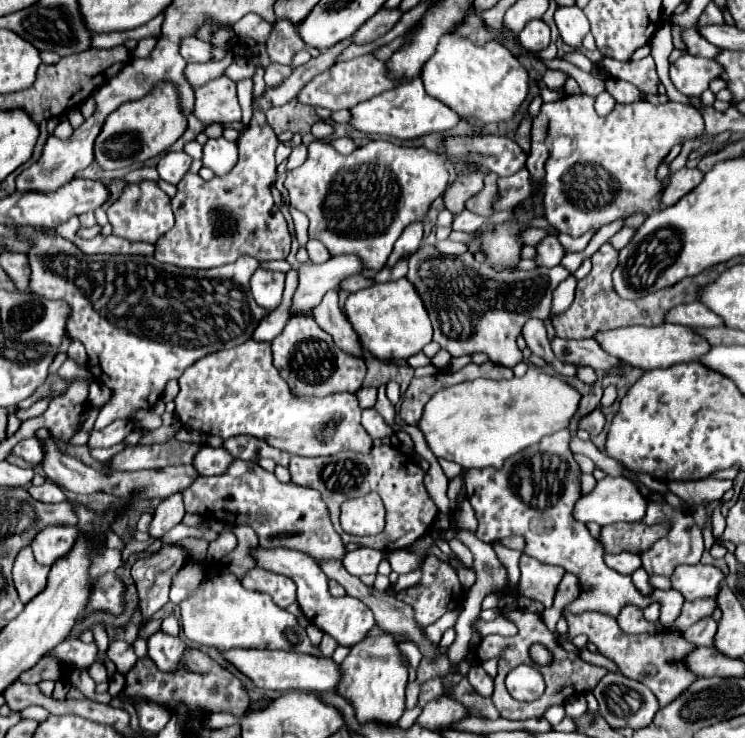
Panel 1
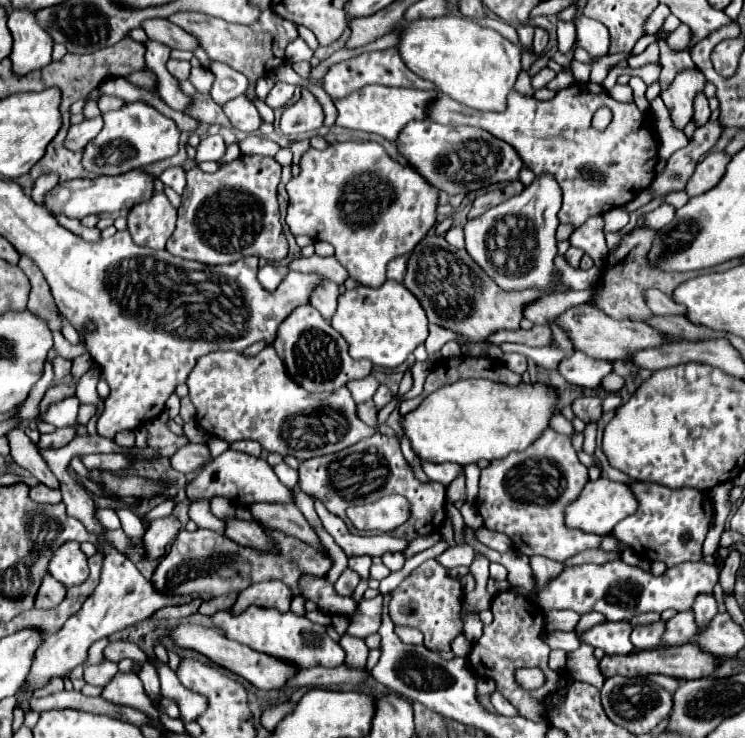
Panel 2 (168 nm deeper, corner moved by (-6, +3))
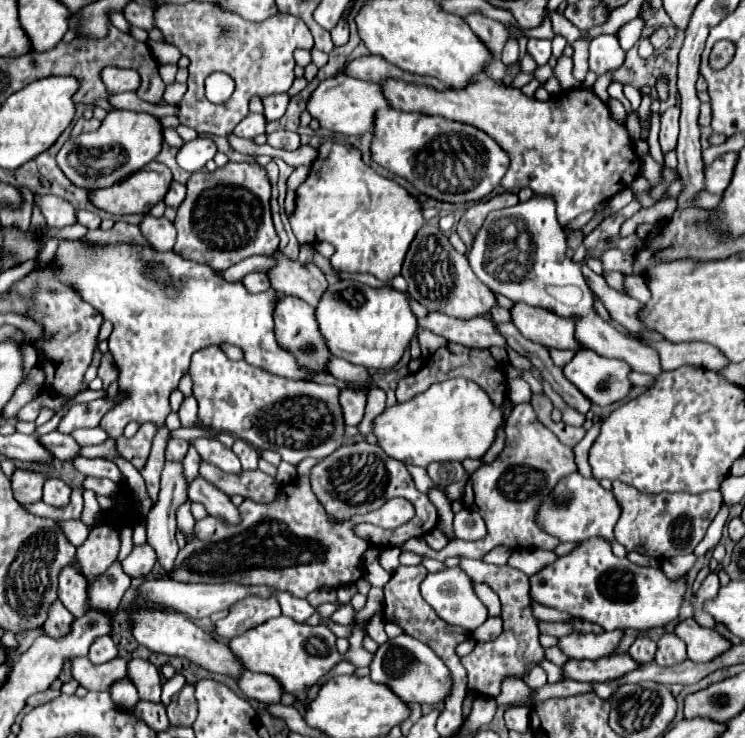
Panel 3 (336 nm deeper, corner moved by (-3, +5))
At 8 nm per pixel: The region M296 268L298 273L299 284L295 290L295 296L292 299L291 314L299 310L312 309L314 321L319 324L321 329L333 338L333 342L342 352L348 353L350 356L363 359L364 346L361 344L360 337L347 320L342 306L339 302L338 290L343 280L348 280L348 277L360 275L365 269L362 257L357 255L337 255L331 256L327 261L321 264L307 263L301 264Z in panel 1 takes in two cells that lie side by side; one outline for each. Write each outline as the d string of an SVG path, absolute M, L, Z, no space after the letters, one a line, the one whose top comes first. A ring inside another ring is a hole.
M352 254L331 256L329 260L321 264L305 262L305 264L301 264L295 268L298 273L299 284L292 299L291 314L299 310L305 311L321 304L323 296L330 290L340 290L340 284L342 284L343 280L348 280L348 277L360 275L365 269L362 257Z
M330 290L325 294L321 304L314 306L312 313L314 321L329 333L337 348L350 356L363 359L364 346L342 311L338 290Z

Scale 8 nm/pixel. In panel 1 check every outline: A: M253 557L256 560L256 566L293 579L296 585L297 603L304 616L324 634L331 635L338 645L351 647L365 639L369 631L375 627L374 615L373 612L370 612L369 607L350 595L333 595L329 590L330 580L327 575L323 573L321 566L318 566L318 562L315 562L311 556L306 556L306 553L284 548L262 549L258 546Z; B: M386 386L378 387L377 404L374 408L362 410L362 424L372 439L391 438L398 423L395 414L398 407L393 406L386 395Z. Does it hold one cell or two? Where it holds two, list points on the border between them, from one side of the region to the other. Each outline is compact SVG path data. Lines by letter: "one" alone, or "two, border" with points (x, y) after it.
A: one
B: two, border (373, 408), (383, 419), (394, 428)

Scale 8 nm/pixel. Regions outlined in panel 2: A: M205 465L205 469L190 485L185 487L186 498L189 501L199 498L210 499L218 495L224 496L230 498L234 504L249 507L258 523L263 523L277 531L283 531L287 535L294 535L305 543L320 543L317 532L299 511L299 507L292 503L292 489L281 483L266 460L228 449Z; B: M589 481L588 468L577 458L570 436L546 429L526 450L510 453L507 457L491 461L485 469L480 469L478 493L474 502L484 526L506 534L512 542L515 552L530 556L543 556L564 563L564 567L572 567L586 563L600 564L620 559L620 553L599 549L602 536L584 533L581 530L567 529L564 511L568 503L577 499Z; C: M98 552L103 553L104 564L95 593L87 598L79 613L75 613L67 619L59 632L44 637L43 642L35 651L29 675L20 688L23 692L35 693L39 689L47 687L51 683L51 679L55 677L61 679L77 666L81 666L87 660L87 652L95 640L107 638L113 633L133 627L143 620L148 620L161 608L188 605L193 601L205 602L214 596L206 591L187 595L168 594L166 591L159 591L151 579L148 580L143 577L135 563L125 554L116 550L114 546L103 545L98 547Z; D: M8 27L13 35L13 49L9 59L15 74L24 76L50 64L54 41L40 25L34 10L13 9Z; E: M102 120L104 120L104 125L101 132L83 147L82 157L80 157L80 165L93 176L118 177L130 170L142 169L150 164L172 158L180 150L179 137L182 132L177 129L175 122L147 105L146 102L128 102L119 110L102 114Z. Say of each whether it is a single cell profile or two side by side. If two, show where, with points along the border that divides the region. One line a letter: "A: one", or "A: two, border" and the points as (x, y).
A: two, border (291, 503), (257, 501), (249, 507)
B: two, border (598, 548), (587, 548), (572, 555), (563, 562)
C: one
D: one
E: one

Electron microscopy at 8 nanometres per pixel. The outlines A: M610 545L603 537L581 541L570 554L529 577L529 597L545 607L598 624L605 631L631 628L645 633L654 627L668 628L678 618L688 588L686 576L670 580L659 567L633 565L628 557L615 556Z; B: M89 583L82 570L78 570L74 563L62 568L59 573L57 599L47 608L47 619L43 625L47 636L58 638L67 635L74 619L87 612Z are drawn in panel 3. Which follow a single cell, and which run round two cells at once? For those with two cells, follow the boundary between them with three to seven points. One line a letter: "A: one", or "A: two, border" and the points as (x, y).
A: one
B: two, border (57, 599), (66, 608), (74, 618)

